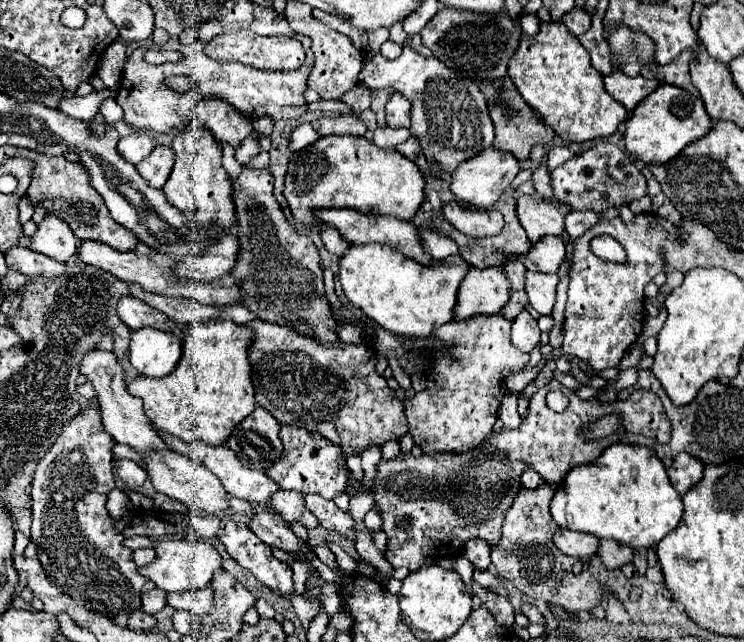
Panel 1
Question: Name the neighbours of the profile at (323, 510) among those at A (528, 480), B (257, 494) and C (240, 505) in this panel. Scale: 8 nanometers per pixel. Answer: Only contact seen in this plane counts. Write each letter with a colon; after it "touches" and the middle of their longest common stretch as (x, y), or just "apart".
A: apart
B: apart
C: apart

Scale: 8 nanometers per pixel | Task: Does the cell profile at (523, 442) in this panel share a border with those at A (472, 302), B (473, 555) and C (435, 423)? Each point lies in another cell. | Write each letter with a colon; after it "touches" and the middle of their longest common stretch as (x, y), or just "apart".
A: apart
B: touches (476, 537)
C: touches (459, 453)

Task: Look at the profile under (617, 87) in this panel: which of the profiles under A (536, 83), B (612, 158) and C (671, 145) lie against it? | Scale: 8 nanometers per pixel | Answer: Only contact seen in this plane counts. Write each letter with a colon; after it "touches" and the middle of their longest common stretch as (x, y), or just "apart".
A: touches (613, 98)
B: apart
C: touches (644, 98)

